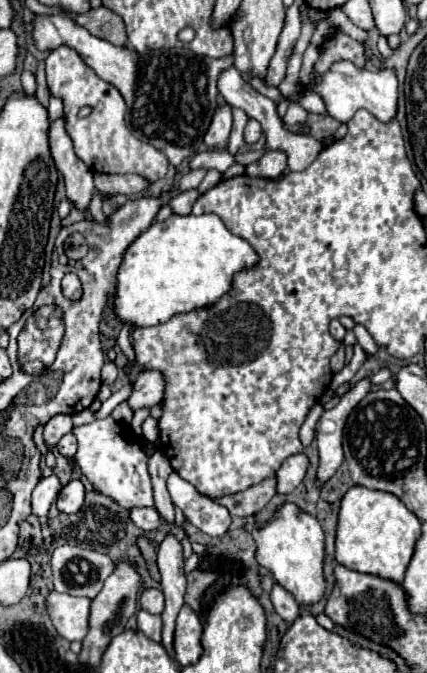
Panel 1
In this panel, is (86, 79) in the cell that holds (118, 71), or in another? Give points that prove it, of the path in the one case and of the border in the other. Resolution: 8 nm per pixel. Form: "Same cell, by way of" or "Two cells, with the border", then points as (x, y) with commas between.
Two cells, with the border (51, 51), (63, 45), (73, 48), (102, 80), (115, 86), (124, 97), (127, 106), (125, 121), (130, 132), (138, 140), (151, 144)

